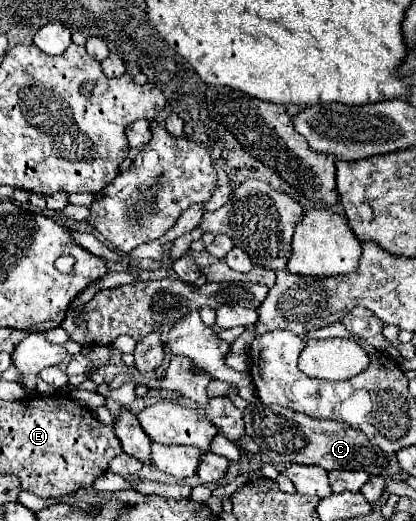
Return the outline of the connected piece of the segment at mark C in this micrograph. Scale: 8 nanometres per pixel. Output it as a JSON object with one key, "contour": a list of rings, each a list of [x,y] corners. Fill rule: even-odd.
{"contour":[[[248,404],[244,410],[246,434],[258,444],[260,452],[268,456],[274,464],[314,464],[324,470],[370,470],[370,474],[384,474],[384,460],[396,460],[394,454],[386,454],[380,448],[366,448],[366,434],[360,430],[328,420],[310,418],[300,412],[292,412],[278,404]],[[370,458],[370,464],[368,460]]]}

